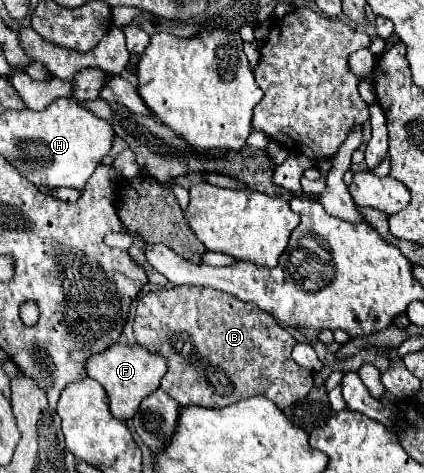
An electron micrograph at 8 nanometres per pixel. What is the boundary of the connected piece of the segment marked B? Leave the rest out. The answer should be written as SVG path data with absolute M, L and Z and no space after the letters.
M178 286L148 292L138 300L136 306L134 336L140 346L166 358L168 372L164 374L160 388L164 388L164 392L172 400L176 400L180 408L224 408L238 400L264 396L284 410L294 402L306 398L306 394L314 386L312 372L298 366L290 356L292 346L296 342L294 336L268 312L260 310L258 306L252 306L250 302L240 302L236 296L218 290Z

